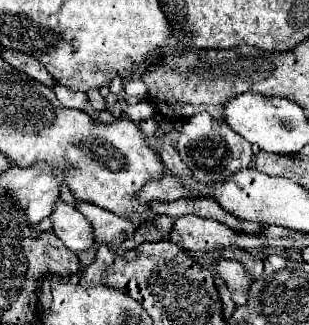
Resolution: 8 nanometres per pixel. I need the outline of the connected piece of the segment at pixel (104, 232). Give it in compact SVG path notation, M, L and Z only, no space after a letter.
M77 201L77 211L89 219L93 227L93 235L97 243L105 245L119 245L125 239L129 239L135 233L135 225L129 219L123 219L107 209L101 209L97 205L91 205L87 201Z

